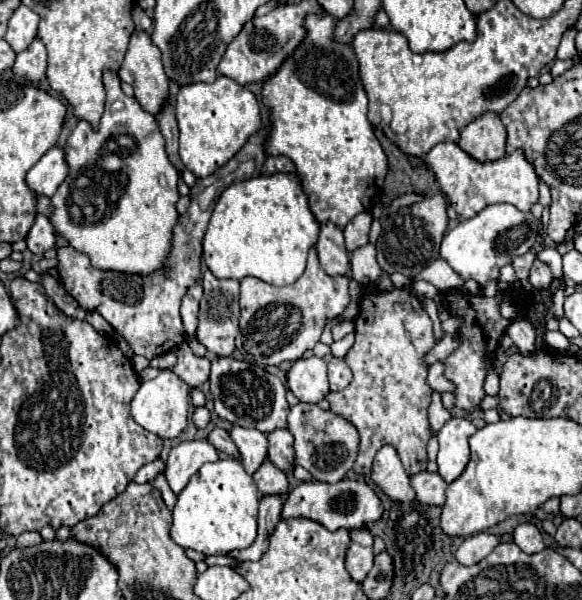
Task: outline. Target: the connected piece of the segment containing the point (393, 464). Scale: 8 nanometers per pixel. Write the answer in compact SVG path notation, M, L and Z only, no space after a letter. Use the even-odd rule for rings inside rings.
M384 445L374 459L372 481L394 501L412 501L414 489L410 485L408 473L404 471L400 457L392 445Z

